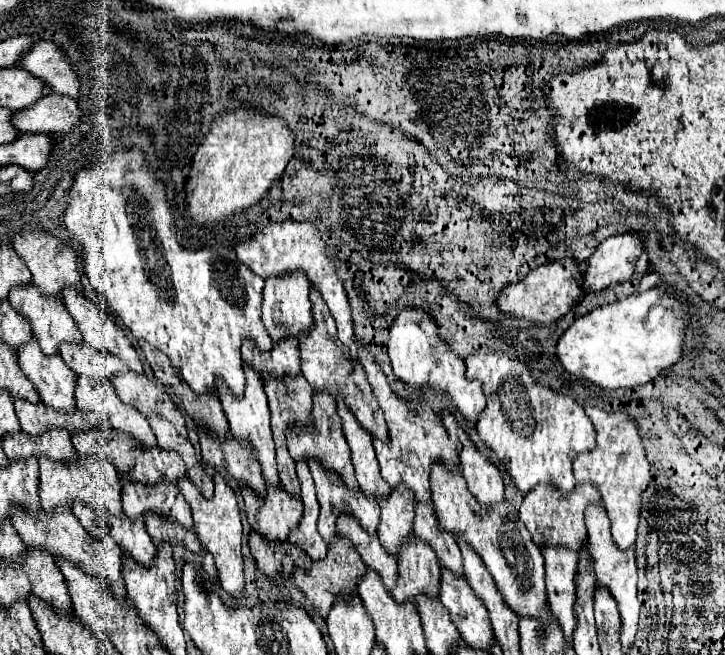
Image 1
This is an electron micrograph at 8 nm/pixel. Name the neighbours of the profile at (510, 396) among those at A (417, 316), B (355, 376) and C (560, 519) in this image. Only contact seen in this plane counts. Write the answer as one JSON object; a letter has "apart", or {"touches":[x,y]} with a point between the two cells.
{"A":{"touches":[482,389]},"B":"apart","C":{"touches":[552,485]}}

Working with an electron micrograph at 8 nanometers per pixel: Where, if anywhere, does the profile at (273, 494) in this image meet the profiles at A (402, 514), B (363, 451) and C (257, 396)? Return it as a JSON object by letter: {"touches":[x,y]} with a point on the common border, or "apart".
{"A":"apart","B":"apart","C":{"touches":[271,481]}}

